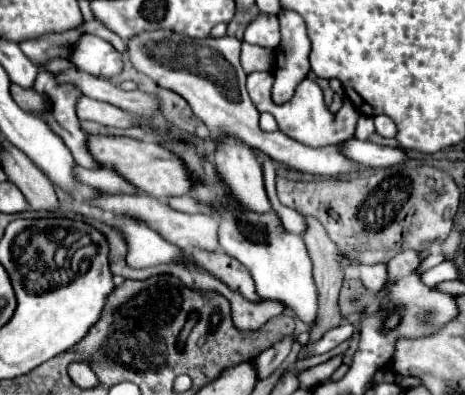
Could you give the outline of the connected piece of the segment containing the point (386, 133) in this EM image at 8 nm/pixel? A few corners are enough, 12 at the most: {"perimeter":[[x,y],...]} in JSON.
{"perimeter":[[377,115],[375,131],[383,137],[395,137],[395,123]]}

